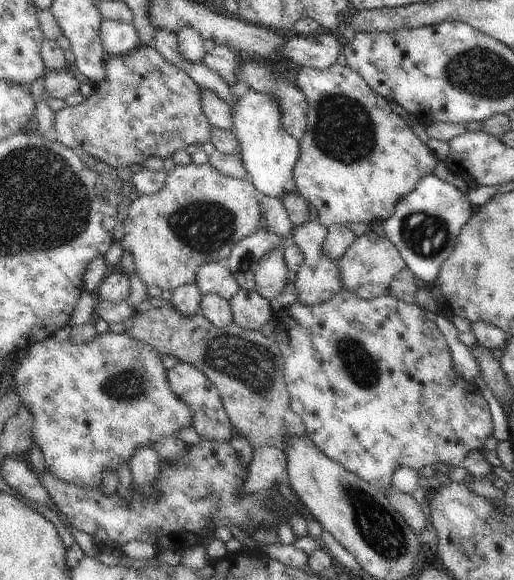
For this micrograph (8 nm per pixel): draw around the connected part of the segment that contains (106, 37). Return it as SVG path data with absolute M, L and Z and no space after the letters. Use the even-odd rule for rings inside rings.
M103 18L100 39L107 57L124 56L138 47L136 29L132 24Z

